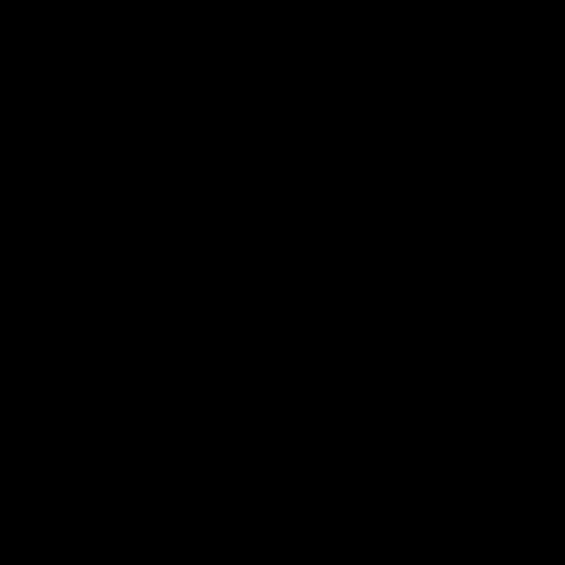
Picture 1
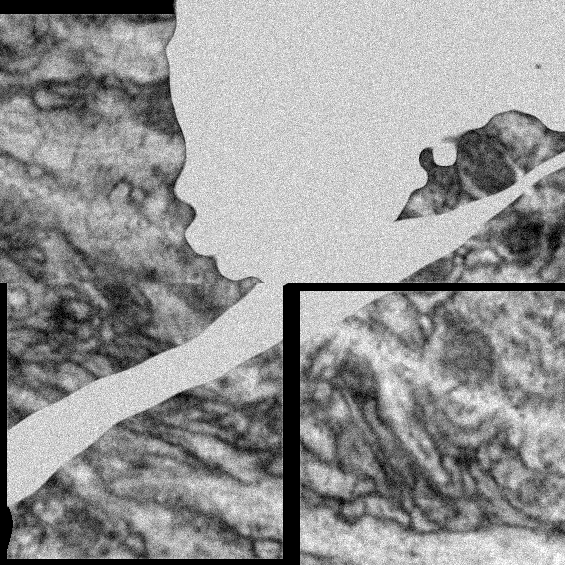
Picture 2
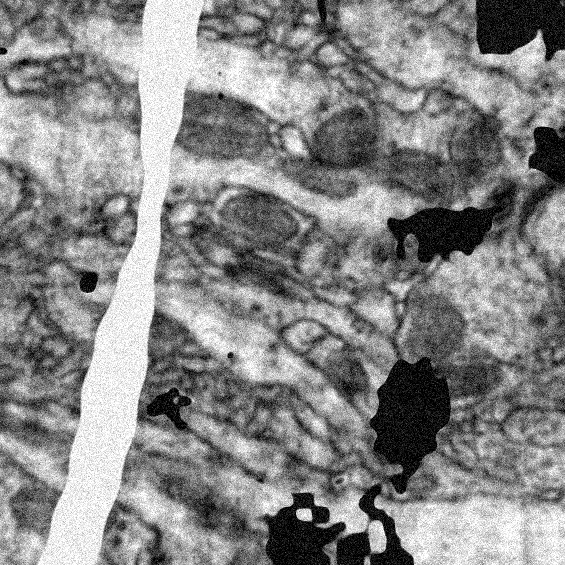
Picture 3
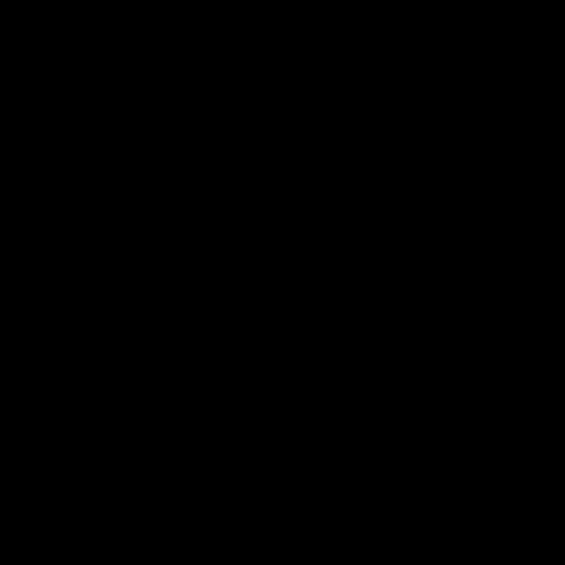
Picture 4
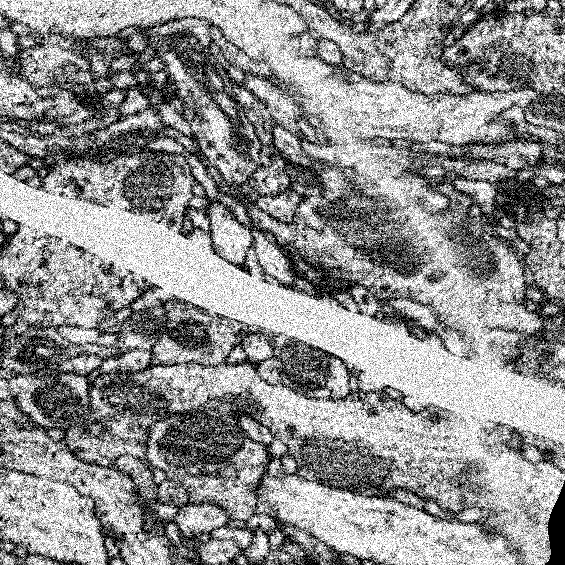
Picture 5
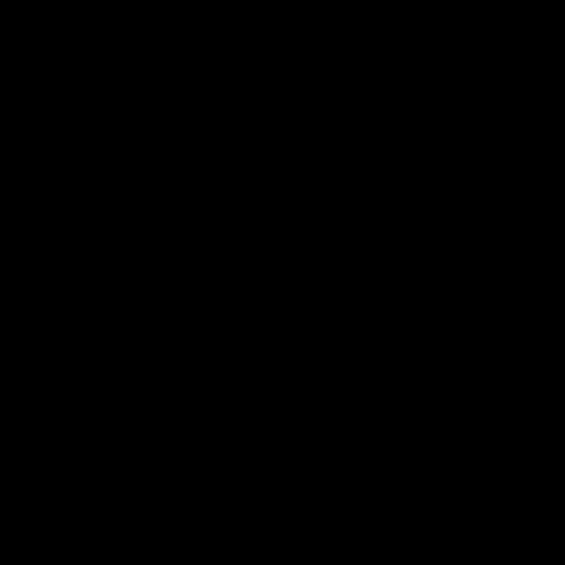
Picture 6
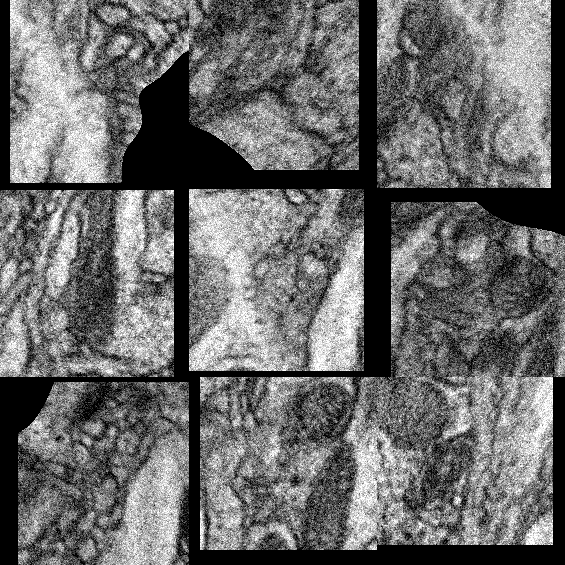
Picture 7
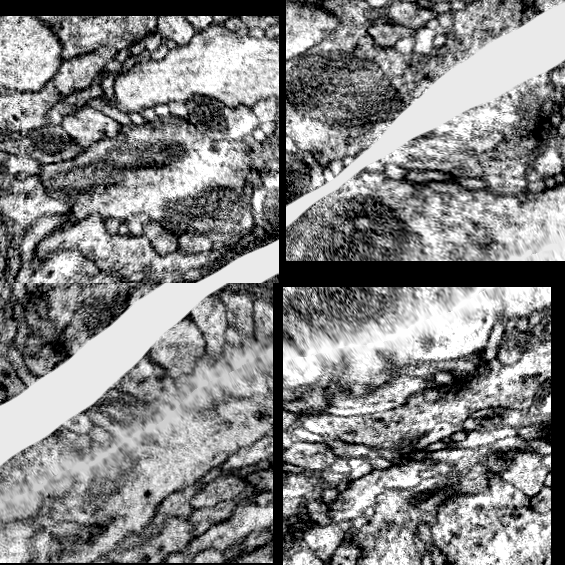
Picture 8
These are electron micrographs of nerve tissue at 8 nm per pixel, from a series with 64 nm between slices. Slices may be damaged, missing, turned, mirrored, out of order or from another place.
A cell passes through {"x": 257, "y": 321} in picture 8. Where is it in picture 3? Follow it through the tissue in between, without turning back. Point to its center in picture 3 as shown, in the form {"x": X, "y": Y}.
{"x": 310, "y": 261}

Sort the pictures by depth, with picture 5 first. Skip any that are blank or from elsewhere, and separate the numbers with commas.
5, 2, 3, 7, 8

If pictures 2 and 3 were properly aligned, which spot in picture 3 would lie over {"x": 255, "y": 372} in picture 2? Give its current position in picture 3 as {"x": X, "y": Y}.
{"x": 263, "y": 354}

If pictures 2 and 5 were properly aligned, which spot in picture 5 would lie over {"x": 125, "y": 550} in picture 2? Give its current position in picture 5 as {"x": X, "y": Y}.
{"x": 469, "y": 48}

